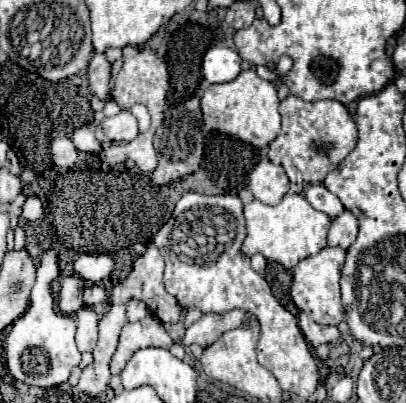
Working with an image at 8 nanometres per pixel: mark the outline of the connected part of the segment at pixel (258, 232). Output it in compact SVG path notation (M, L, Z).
M288 193L278 205L266 205L260 201L248 201L244 205L246 239L242 243L242 255L252 257L262 253L268 261L280 263L292 269L300 259L316 255L326 247L326 233L330 229L330 217L316 211L302 195Z

